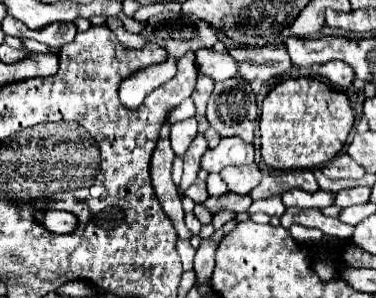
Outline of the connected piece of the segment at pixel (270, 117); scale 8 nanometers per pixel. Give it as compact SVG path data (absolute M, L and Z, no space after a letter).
M310 77L286 79L278 83L262 103L262 159L270 167L284 171L322 167L342 151L352 125L354 113L344 93Z

